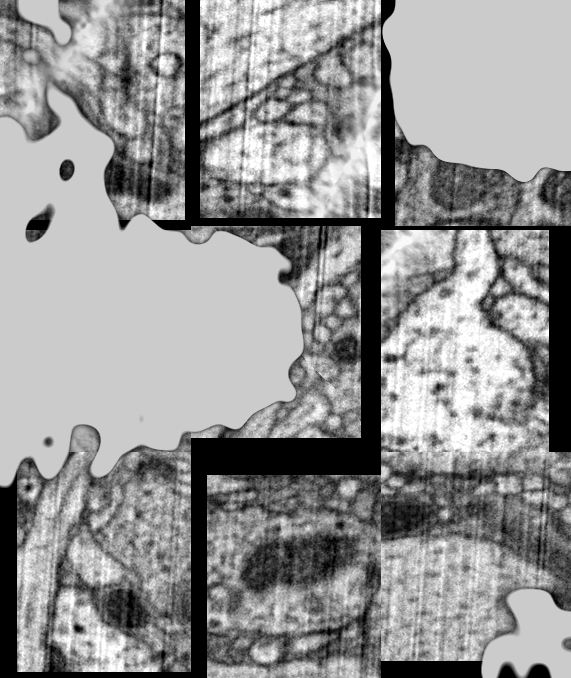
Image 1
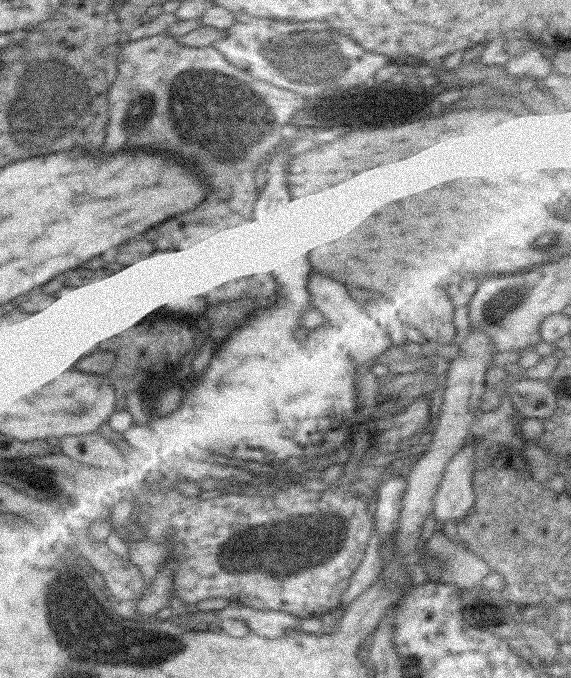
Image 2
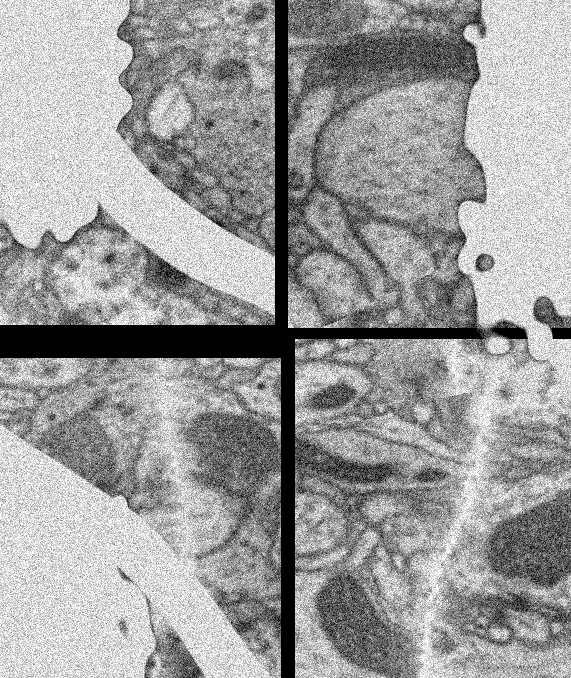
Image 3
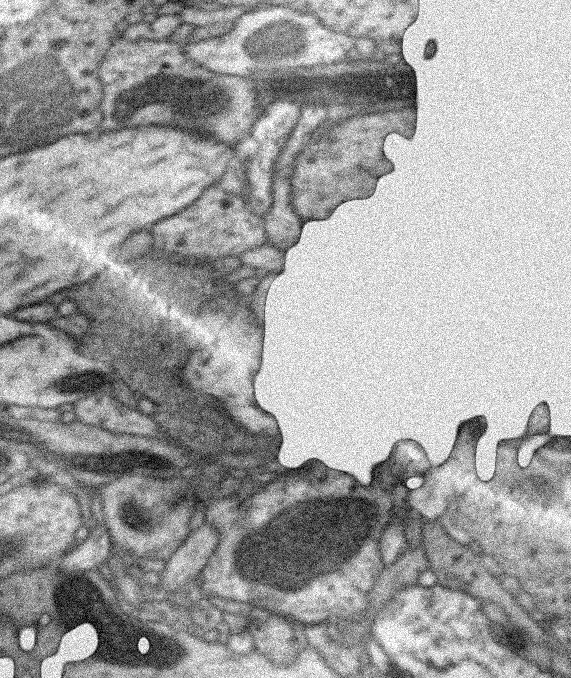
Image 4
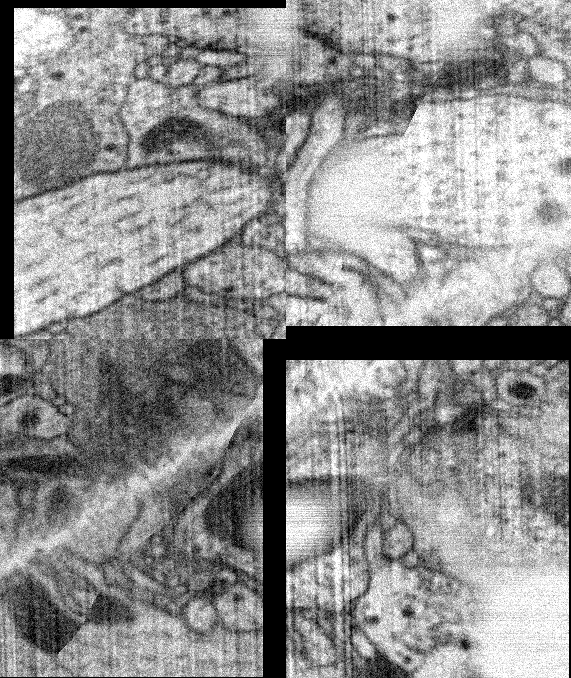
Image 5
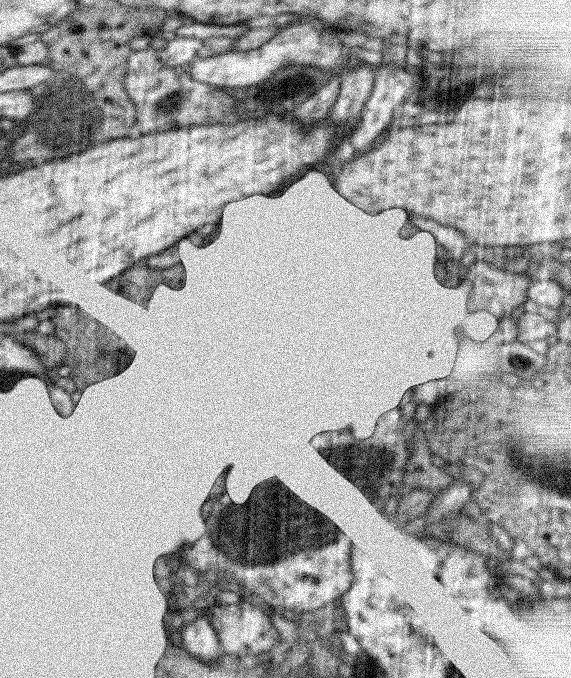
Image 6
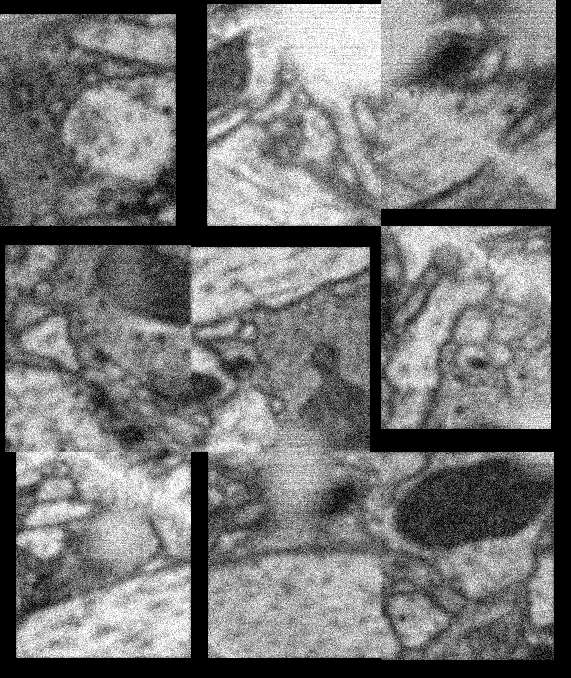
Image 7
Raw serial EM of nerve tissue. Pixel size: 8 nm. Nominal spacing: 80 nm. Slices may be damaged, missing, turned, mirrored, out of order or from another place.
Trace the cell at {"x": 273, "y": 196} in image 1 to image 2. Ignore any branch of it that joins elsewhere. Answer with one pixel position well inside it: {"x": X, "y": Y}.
{"x": 94, "y": 450}

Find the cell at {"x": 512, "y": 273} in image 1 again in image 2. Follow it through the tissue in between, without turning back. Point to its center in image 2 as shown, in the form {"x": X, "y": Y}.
{"x": 332, "y": 299}

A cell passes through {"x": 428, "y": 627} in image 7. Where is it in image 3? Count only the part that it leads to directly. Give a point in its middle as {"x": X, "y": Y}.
{"x": 527, "y": 626}

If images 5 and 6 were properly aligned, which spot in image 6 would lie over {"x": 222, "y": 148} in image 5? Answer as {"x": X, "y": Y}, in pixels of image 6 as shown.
{"x": 228, "y": 119}

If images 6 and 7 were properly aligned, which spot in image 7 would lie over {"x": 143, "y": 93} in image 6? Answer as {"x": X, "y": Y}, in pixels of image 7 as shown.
{"x": 169, "y": 526}

